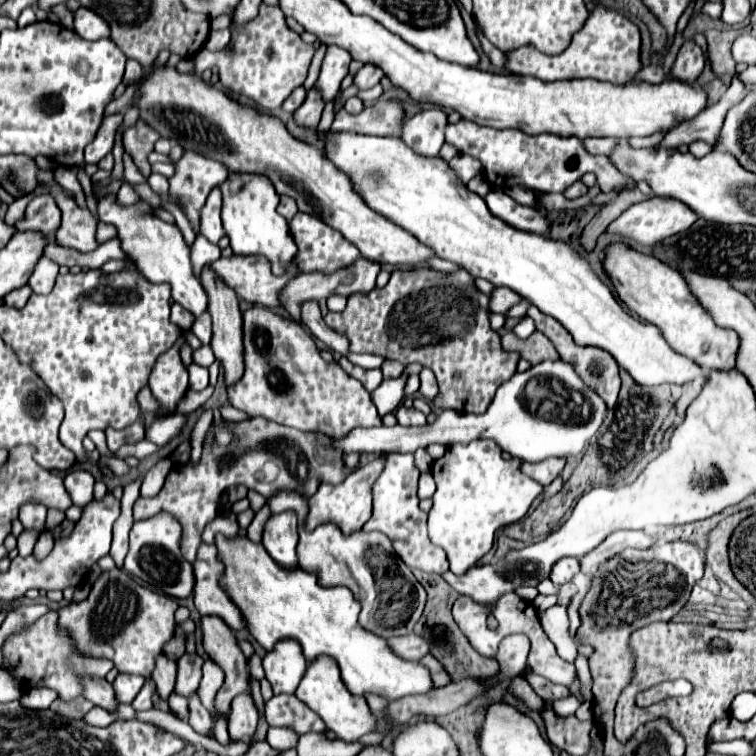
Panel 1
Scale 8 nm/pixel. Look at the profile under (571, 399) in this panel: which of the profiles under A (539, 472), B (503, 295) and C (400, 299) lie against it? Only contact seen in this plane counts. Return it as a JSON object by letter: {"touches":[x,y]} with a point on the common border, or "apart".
{"A":{"touches":[544,458]},"B":"apart","C":{"touches":[488,405]}}

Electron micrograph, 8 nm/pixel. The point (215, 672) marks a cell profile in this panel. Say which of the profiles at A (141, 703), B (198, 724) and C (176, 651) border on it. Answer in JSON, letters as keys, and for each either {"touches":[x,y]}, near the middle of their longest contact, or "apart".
{"A":"apart","B":{"touches":[203,705]},"C":"apart"}

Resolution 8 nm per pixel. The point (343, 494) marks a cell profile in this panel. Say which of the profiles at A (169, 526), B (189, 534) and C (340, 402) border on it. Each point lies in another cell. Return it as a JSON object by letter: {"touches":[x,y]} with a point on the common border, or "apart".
{"A":"apart","B":{"touches":[330,484]},"C":"apart"}

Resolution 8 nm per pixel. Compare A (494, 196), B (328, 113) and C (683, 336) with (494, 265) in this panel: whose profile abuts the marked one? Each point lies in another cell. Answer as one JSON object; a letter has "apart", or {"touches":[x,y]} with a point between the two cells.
{"A":{"touches":[511,224]},"B":{"touches":[323,132]},"C":{"touches":[661,335]}}

